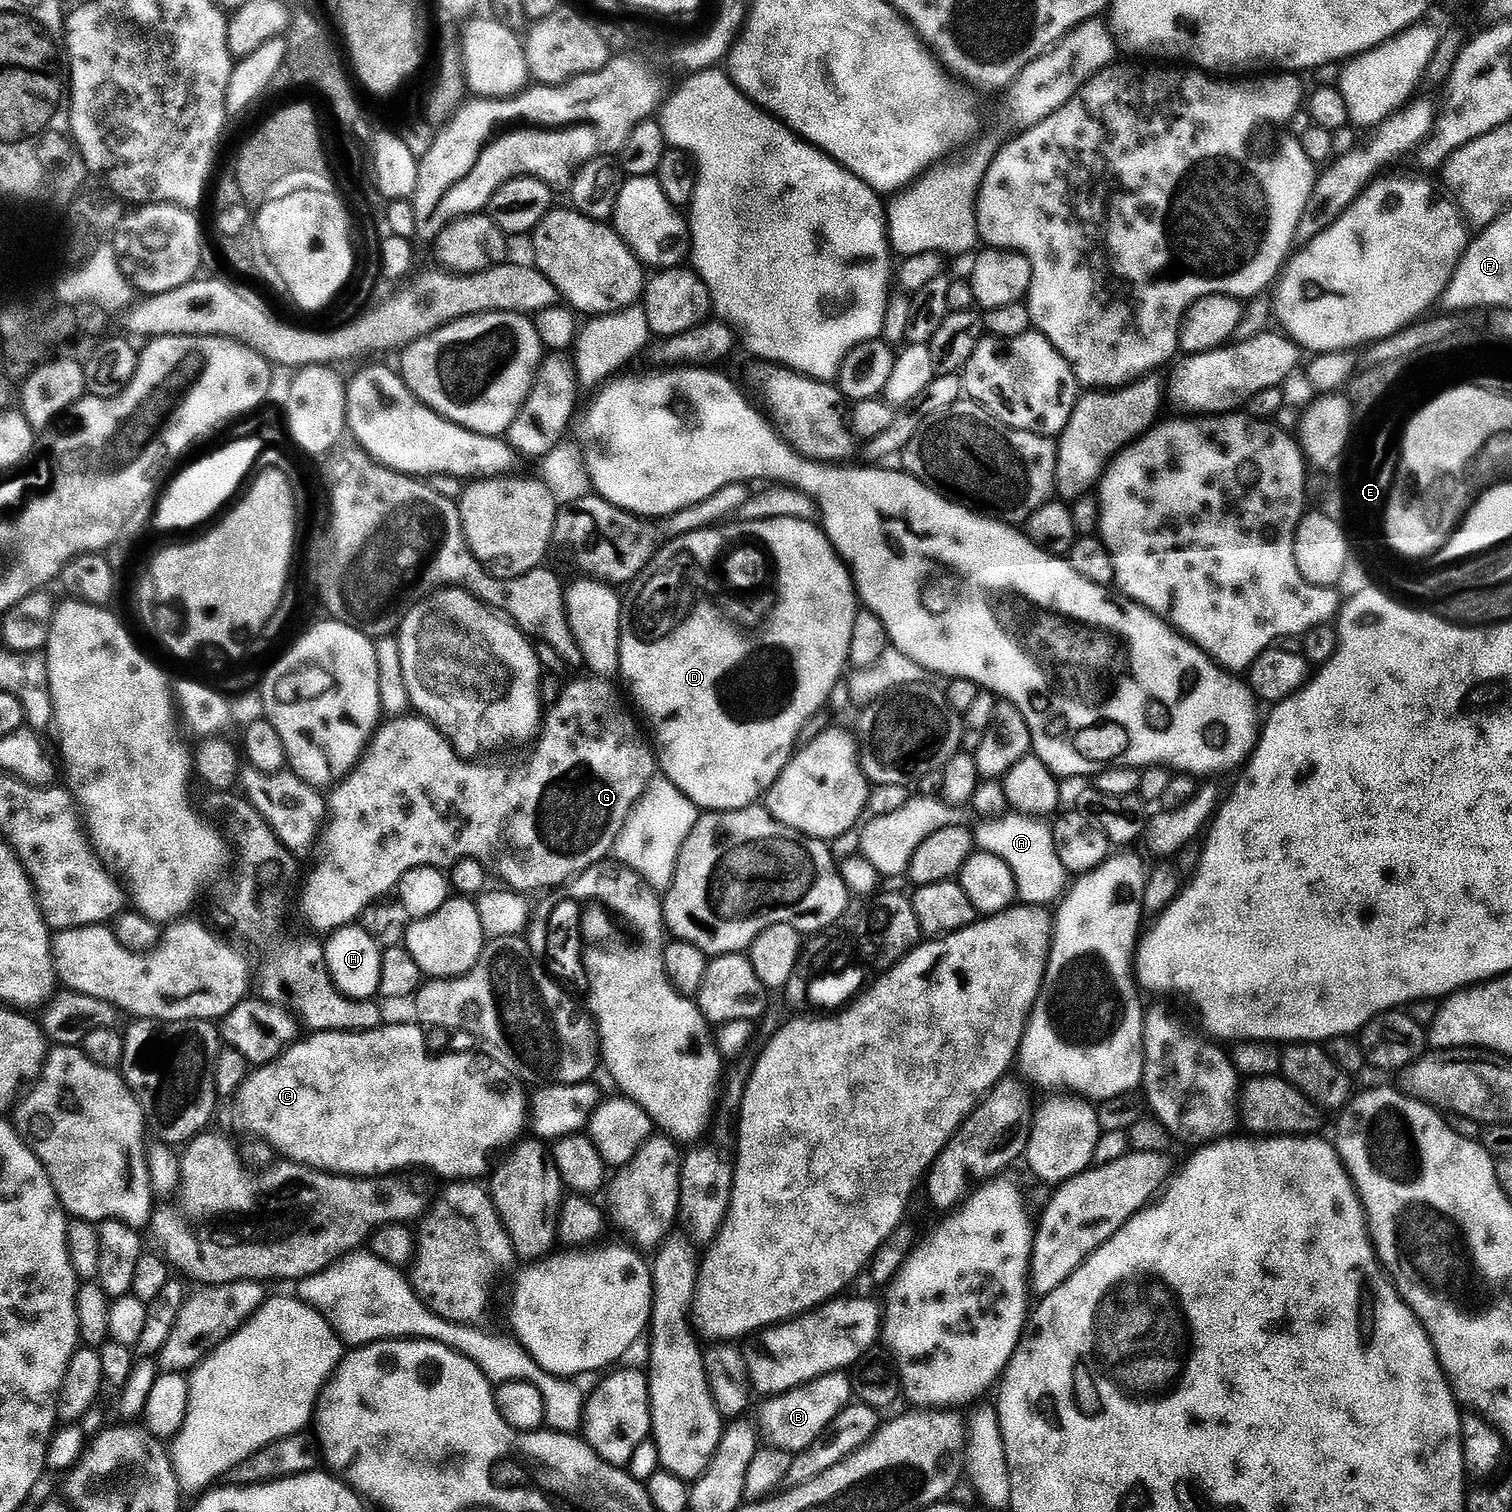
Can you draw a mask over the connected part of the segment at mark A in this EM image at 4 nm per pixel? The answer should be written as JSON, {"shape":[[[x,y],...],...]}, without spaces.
{"shape":[[[1009,814],[981,825],[974,832],[979,851],[994,854],[1010,866],[1016,879],[1017,895],[1025,905],[1052,906],[1065,895],[1070,884],[1070,873],[1062,866],[1062,858],[1058,858],[1058,850],[1054,846],[1052,829],[1043,819]]]}

